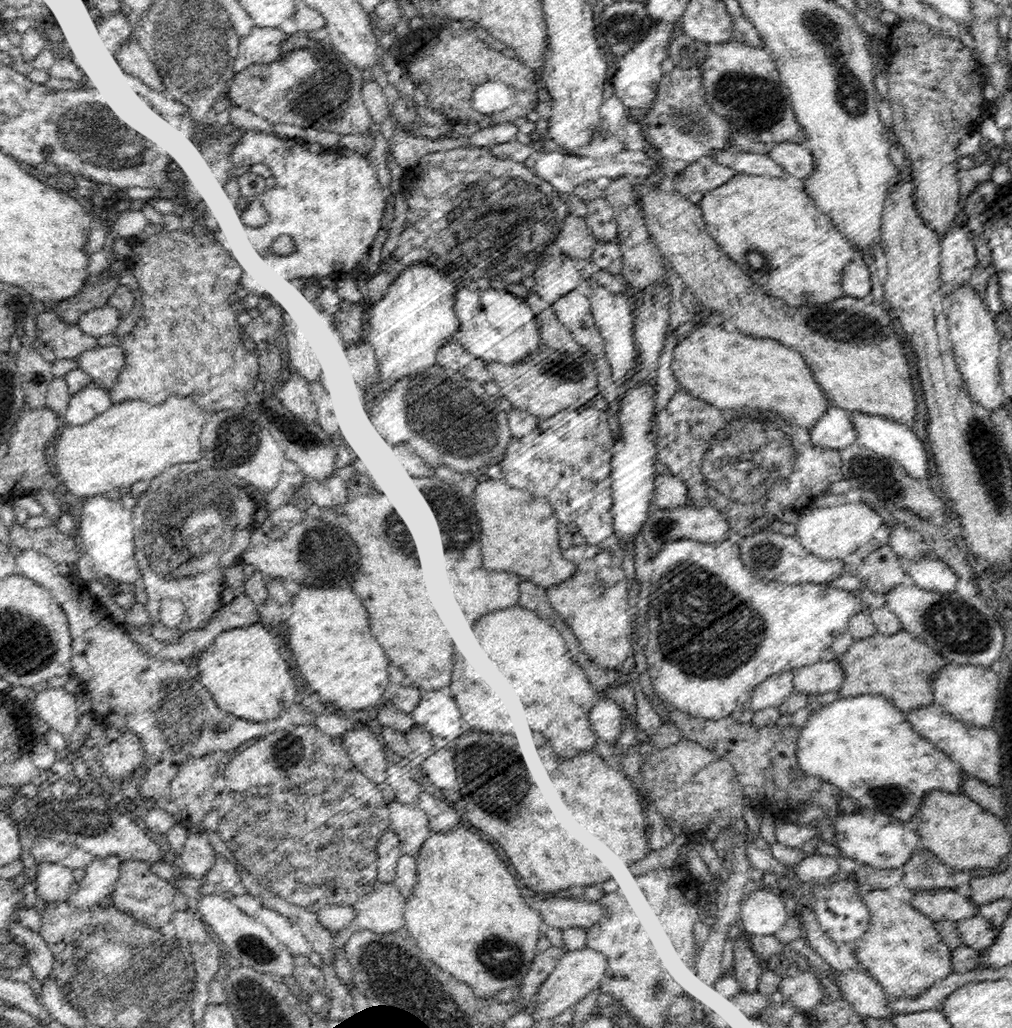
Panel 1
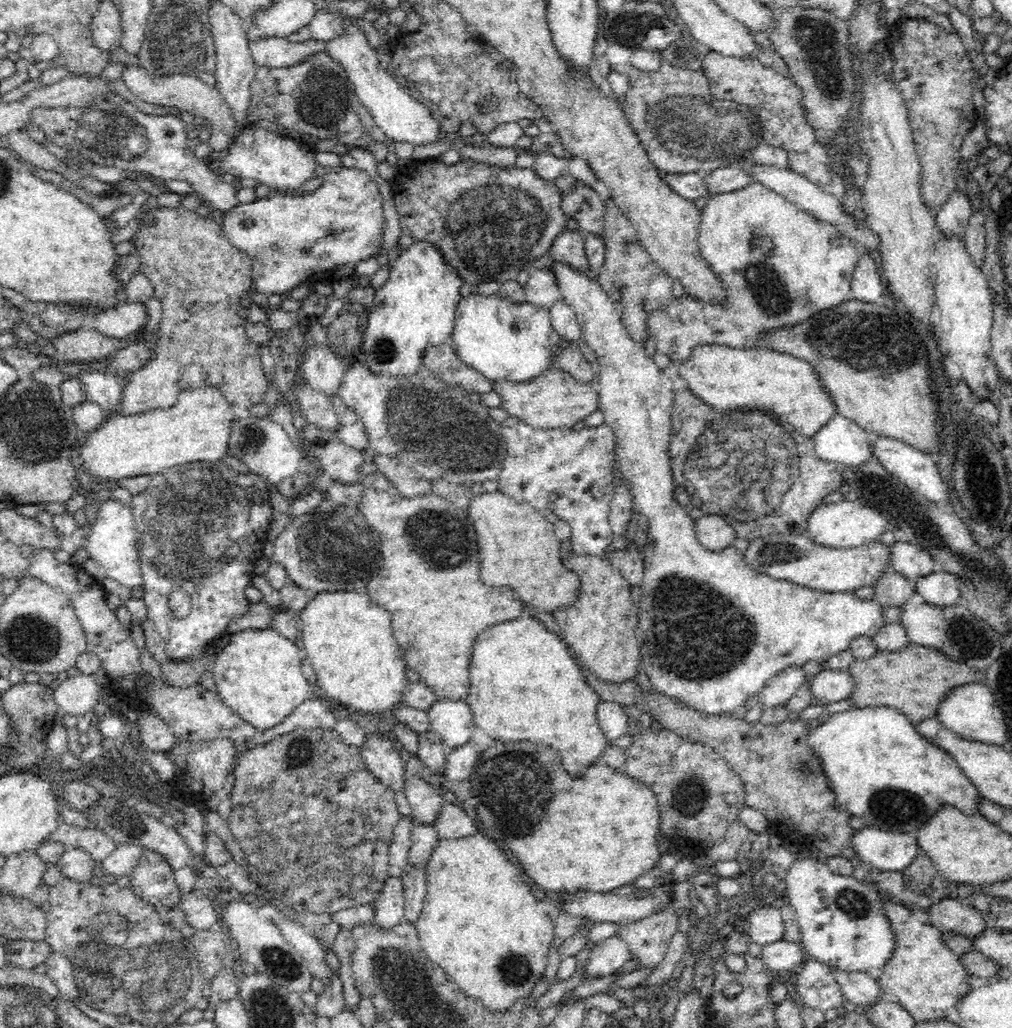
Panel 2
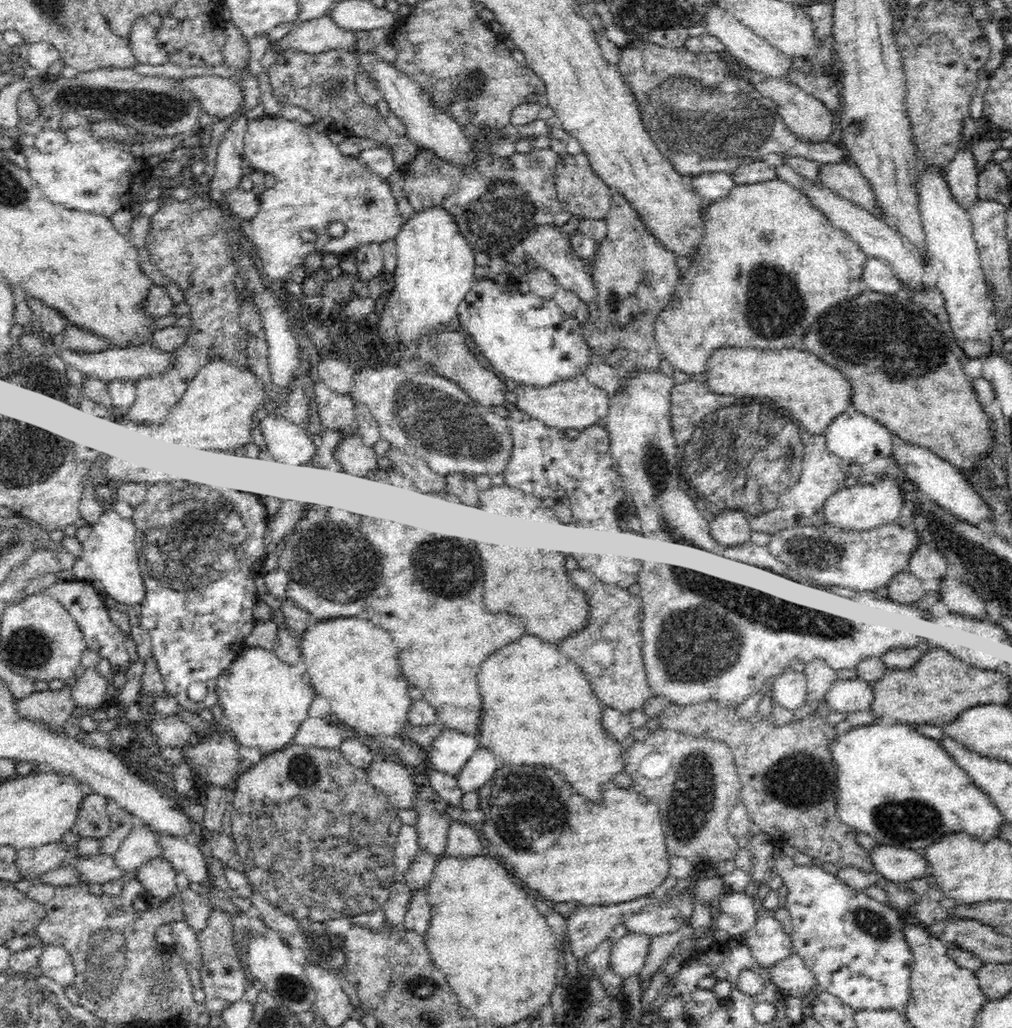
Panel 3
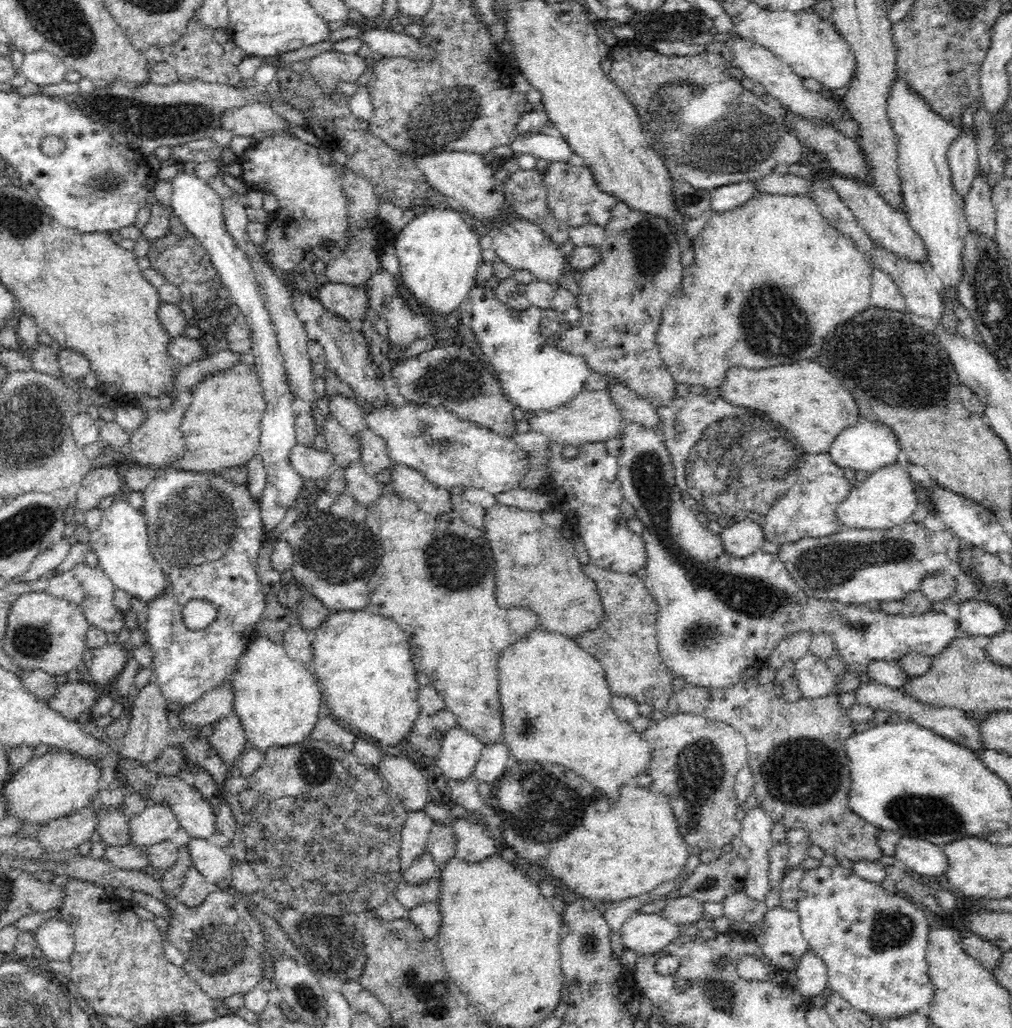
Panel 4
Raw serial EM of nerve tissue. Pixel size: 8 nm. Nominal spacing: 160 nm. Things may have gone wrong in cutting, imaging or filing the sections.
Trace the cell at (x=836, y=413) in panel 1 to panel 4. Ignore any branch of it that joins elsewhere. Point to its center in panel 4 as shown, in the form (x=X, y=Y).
(x=867, y=446)

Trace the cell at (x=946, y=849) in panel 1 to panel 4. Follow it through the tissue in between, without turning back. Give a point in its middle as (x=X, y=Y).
(x=979, y=869)

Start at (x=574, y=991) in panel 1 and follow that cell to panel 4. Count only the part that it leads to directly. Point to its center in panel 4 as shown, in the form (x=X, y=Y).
(x=642, y=934)

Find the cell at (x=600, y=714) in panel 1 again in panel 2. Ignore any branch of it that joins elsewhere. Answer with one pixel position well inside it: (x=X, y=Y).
(x=613, y=718)

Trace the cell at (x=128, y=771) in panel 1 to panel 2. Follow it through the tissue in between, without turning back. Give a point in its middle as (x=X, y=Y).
(x=155, y=735)

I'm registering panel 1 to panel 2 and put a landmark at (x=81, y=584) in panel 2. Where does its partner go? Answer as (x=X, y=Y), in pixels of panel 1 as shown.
(x=73, y=589)

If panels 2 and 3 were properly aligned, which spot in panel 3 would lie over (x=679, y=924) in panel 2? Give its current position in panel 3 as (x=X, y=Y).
(x=676, y=935)

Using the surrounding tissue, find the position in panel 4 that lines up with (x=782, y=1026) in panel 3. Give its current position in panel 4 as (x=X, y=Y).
(x=785, y=1014)

